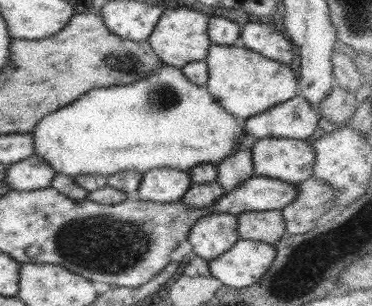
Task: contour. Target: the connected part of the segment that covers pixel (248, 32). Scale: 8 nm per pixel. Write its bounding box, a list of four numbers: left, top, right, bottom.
[239,23,295,65]

